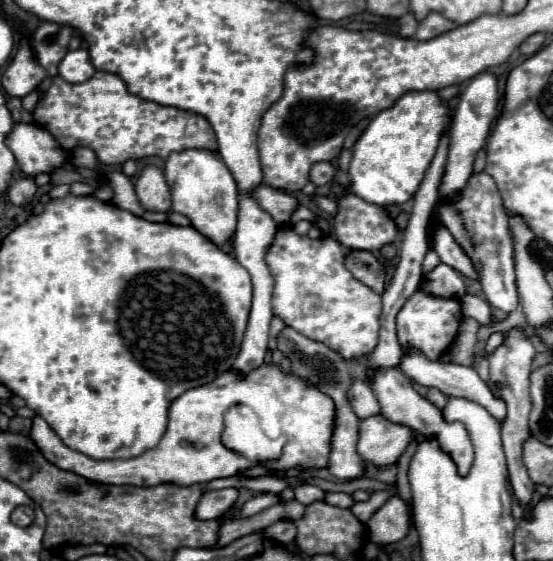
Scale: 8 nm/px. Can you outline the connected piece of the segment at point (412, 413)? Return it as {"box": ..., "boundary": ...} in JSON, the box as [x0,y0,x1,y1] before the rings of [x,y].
{"box":[372,368,474,476],"boundary":[[[398,368],[394,370],[382,370],[382,372],[376,372],[374,376],[374,382],[372,382],[372,390],[380,402],[380,408],[382,408],[382,416],[394,424],[402,424],[402,426],[408,426],[412,428],[414,432],[422,434],[424,438],[432,438],[432,440],[438,440],[440,448],[454,460],[456,468],[458,468],[458,474],[466,476],[470,472],[470,466],[474,462],[474,446],[472,446],[472,440],[470,440],[470,434],[468,430],[462,426],[462,422],[446,422],[444,420],[444,414],[440,408],[436,408],[428,398],[420,396],[414,388],[412,388],[412,382],[402,374],[398,372]]]}

